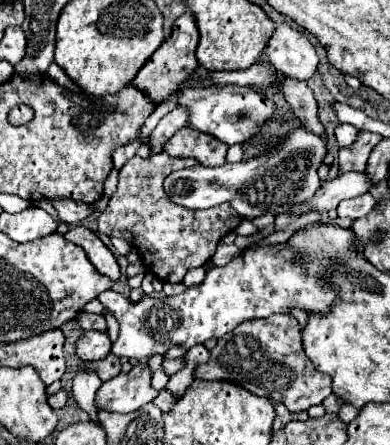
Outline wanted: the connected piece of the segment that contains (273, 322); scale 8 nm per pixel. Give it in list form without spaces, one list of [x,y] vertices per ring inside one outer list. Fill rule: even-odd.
[[[273,314],[269,318],[255,318],[255,320],[241,322],[233,332],[219,338],[217,346],[211,350],[211,360],[207,364],[201,364],[195,376],[203,380],[235,382],[257,396],[265,396],[273,402],[281,400],[285,408],[291,412],[301,412],[315,404],[321,404],[331,394],[331,378],[327,374],[317,372],[311,360],[305,356],[303,346],[301,346],[301,328],[299,328],[299,322],[291,314]]]

